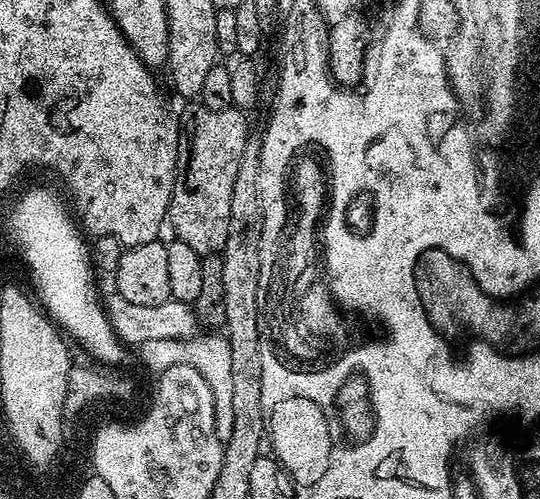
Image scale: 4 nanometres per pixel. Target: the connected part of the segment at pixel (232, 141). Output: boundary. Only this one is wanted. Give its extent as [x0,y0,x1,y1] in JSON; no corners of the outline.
[167,104,250,256]

